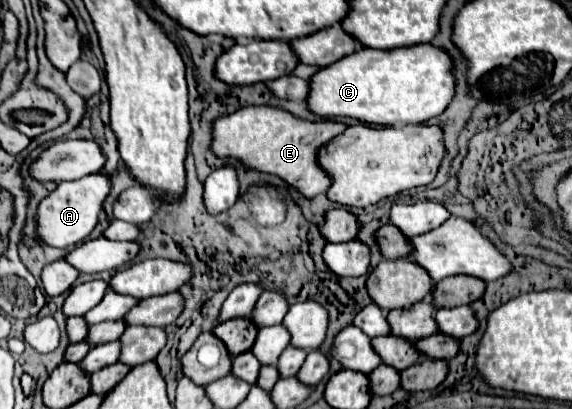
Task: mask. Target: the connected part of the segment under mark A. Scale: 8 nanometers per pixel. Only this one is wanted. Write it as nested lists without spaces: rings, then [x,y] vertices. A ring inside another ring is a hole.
[[[103,172],[83,176],[81,180],[59,182],[57,188],[39,204],[39,210],[37,210],[39,238],[45,244],[57,246],[57,248],[67,248],[85,240],[91,234],[91,230],[97,226],[99,214],[103,210],[105,198],[109,196],[111,188],[113,188],[113,180],[109,174],[103,174]]]

